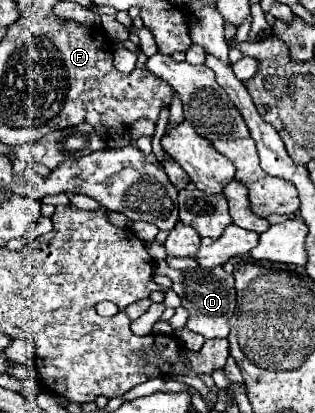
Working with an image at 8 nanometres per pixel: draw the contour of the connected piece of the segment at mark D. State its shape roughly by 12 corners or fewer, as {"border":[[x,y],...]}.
{"border":[[217,268],[155,272],[173,280],[187,328],[227,338],[235,312],[233,274]]}

